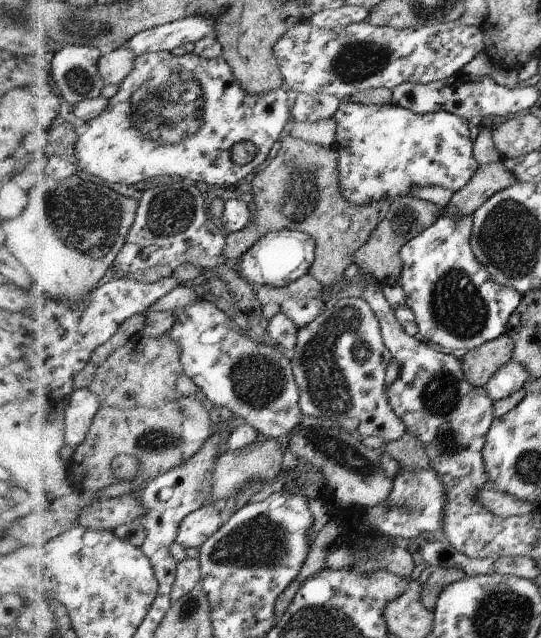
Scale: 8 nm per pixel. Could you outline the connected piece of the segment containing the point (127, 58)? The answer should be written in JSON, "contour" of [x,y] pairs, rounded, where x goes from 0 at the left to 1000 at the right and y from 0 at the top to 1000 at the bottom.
{"contour":[[[235,71],[190,85],[183,107],[198,133],[226,133],[250,110],[253,88]]]}

